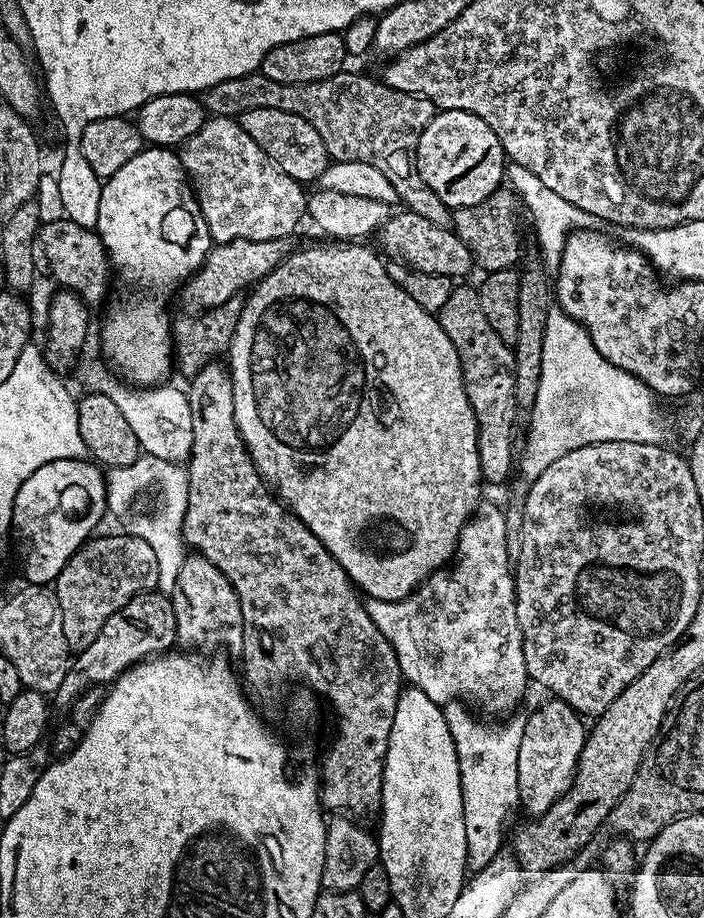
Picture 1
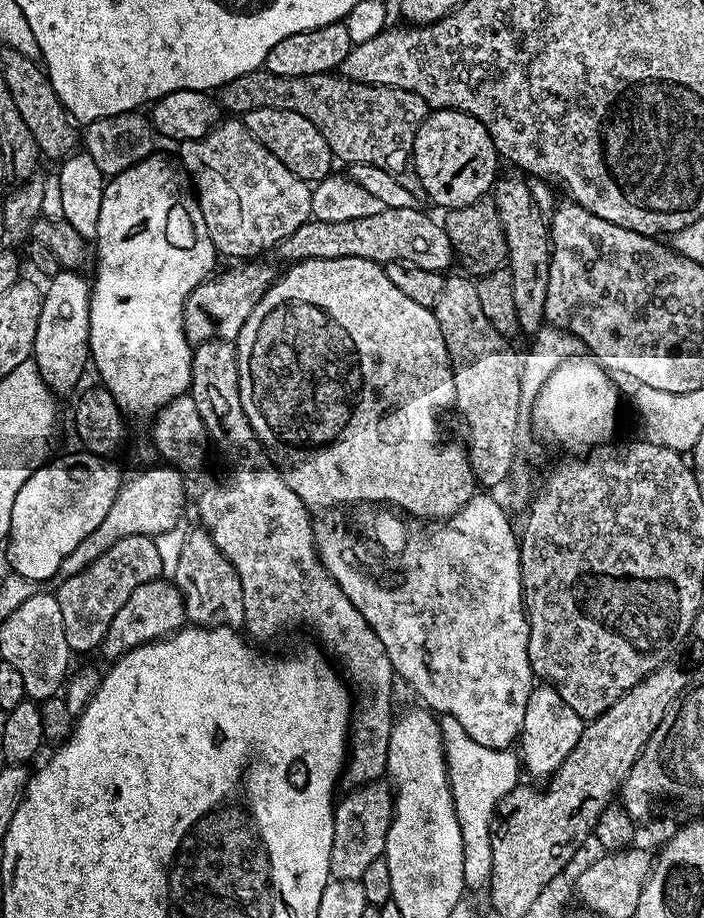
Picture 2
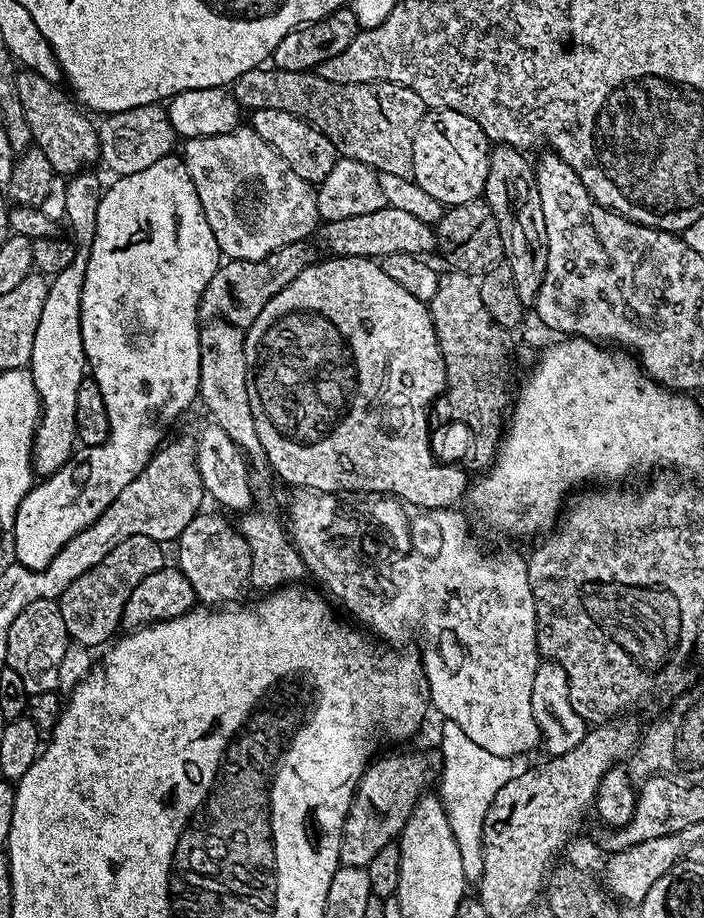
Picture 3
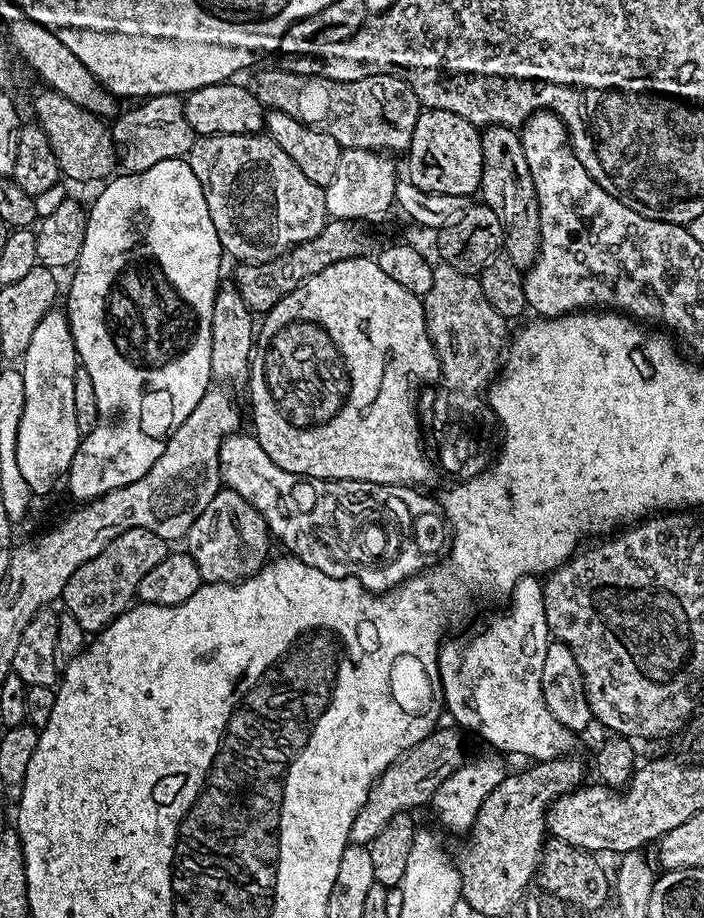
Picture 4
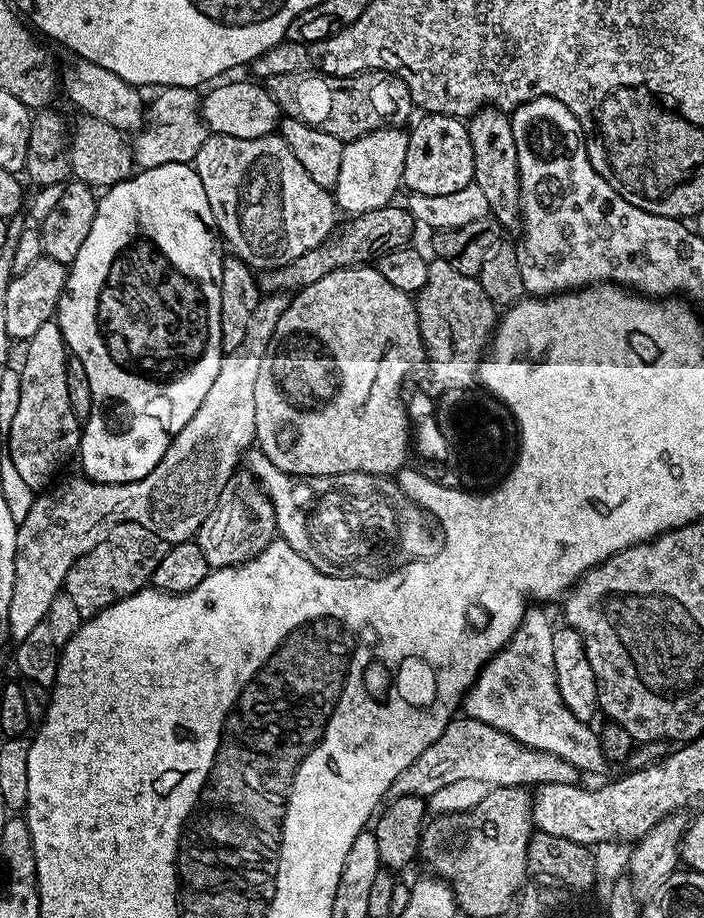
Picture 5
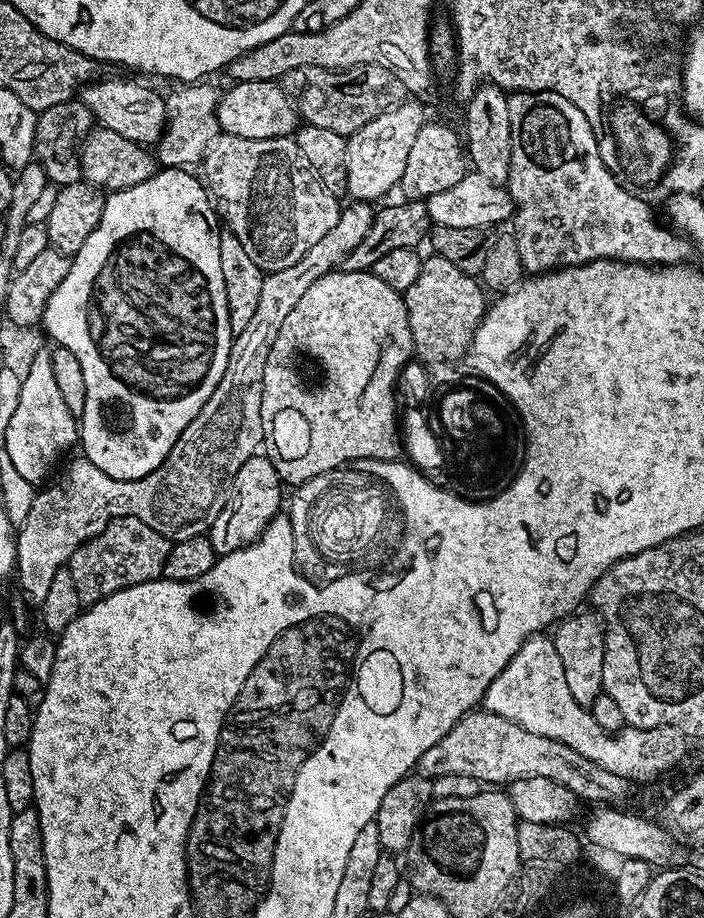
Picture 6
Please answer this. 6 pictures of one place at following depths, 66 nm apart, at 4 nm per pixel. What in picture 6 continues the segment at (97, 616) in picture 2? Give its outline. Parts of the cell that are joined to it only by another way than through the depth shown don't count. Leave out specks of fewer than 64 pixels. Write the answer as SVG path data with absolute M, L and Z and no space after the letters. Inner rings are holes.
M114 516L112 521L94 538L90 538L86 543L80 544L78 550L67 562L67 570L70 578L74 578L74 590L78 590L78 598L81 605L87 606L97 604L102 598L114 594L118 590L126 590L130 586L138 586L147 580L161 579L166 562L166 554L170 554L173 541L166 539L158 530L150 530L146 522L142 522L133 516Z

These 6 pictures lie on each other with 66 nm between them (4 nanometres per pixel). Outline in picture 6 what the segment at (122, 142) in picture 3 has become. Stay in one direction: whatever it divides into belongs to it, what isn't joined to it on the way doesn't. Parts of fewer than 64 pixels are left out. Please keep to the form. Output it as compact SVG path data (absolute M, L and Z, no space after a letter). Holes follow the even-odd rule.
M188 82L176 86L172 93L167 93L168 123L164 132L154 145L154 155L157 165L166 168L187 169L188 164L199 165L208 148L221 135L220 123L216 117L216 107L220 101L221 89L216 89L209 82Z

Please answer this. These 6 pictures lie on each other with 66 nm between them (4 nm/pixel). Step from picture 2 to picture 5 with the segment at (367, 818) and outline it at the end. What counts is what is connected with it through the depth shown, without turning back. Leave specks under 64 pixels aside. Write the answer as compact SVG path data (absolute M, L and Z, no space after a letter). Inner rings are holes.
M464 716L453 718L438 734L438 742L430 742L402 774L392 784L392 792L397 796L422 796L442 790L449 782L458 782L462 778L474 778L492 788L518 788L521 786L539 786L541 784L575 784L578 770L570 762L558 758L549 752L534 750L498 730Z

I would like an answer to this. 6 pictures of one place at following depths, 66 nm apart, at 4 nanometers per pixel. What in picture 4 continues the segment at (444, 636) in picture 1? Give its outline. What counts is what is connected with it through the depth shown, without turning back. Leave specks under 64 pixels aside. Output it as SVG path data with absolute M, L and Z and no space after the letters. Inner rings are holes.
M521 576L510 593L511 600L508 613L485 632L470 637L465 644L451 638L441 643L442 704L465 733L481 736L490 747L497 748L492 749L497 753L529 756L532 762L559 760L571 753L568 751L577 737L550 714L542 694L542 664L550 633L541 581L535 576Z

